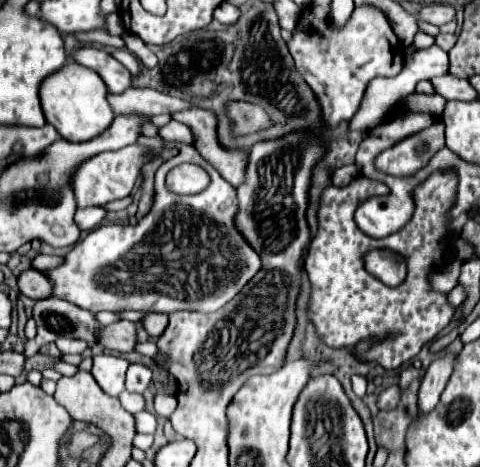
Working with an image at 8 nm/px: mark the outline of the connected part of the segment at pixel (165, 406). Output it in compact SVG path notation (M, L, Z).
M154 381L156 393L154 398L154 409L158 416L169 419L171 414L177 407L177 399L175 395L166 395L164 393L164 387L160 381Z

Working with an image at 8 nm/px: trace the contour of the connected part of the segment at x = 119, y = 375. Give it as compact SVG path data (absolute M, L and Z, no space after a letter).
M94 355L94 365L92 365L92 377L96 383L100 383L100 389L106 391L112 397L118 397L124 391L124 375L128 369L128 361L116 355Z

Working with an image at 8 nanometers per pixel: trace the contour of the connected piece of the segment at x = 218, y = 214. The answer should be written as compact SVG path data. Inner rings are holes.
M184 145L180 153L156 171L156 197L152 211L132 225L100 225L86 233L70 253L66 253L64 263L54 267L52 271L44 271L44 275L52 283L52 295L58 299L70 301L88 311L156 311L156 313L172 313L180 309L212 313L224 307L260 269L260 257L252 251L252 247L242 239L242 235L234 227L234 215L238 211L236 189L226 183L220 173L206 163L192 145ZM182 163L194 163L206 169L210 175L210 185L196 195L176 195L166 187L166 173Z

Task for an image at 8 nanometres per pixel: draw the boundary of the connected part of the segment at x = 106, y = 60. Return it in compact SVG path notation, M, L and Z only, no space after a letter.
M84 45L80 49L74 49L70 53L70 57L76 63L94 69L102 77L102 81L106 83L110 93L122 93L130 87L130 79L132 79L130 71L122 63L118 63L112 55L108 55L106 51L96 49L92 45Z

